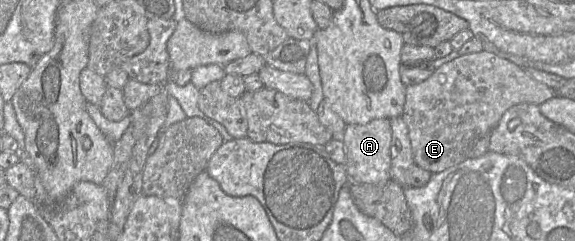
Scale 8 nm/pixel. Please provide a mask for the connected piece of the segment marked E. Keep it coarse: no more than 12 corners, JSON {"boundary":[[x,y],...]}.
{"boundary":[[486,51],[405,87],[414,164],[469,158],[509,108],[555,90]]}

